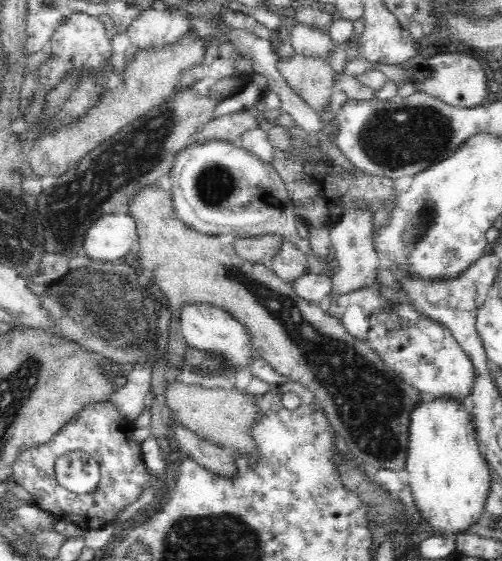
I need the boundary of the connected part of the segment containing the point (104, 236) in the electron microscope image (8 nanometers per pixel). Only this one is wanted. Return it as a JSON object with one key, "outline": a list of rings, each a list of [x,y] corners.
{"outline":[[[107,214],[87,229],[82,252],[93,262],[118,262],[129,257],[130,246],[136,240],[138,230],[131,215]]]}

